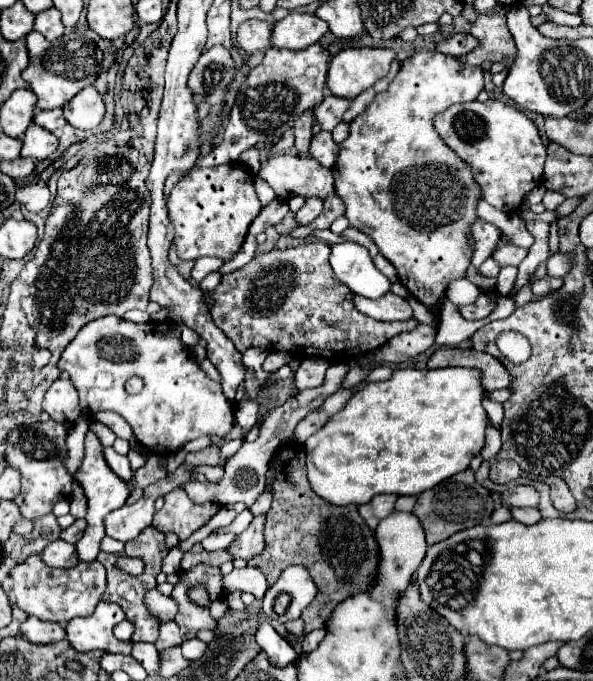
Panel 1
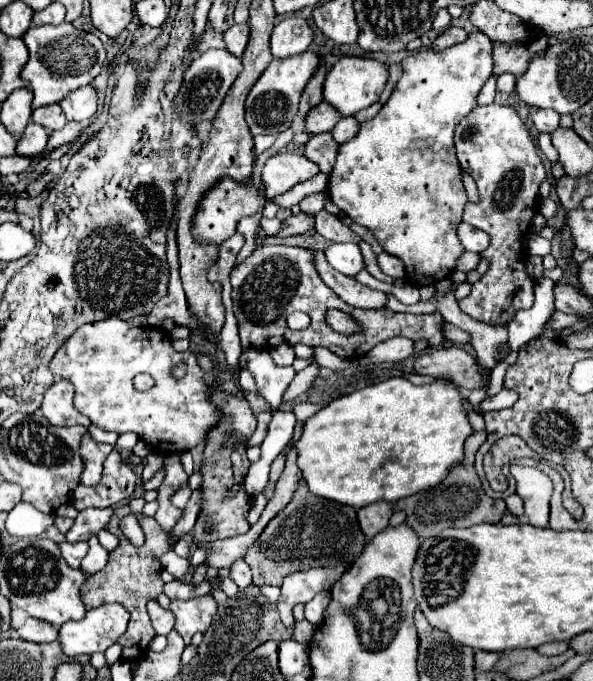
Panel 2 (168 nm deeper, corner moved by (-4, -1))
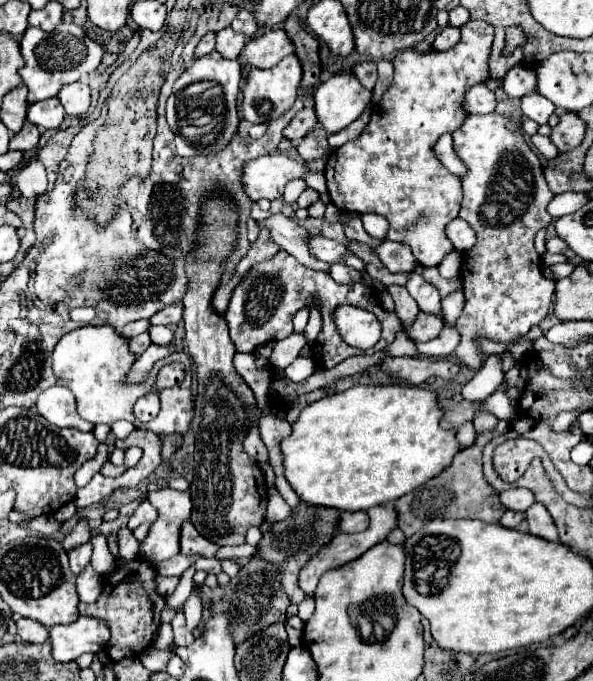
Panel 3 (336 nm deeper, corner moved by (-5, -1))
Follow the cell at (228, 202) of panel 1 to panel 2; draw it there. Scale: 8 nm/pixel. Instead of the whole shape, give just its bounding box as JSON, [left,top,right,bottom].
[192,177,266,245]

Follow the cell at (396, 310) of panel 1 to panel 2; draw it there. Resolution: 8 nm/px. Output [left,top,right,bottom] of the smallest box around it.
[316,251,388,311]

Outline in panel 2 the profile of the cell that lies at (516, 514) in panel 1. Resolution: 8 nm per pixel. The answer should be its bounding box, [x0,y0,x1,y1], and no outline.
[504,495,524,517]

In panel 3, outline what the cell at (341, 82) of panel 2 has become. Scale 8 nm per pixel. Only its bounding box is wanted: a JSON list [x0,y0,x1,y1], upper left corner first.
[315,75,371,135]

